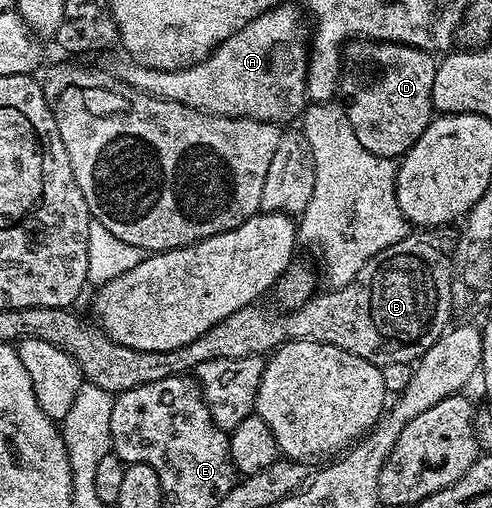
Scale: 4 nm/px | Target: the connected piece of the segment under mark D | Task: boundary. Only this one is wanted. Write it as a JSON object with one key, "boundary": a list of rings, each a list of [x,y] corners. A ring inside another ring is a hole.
{"boundary":[[[360,37],[344,46],[341,52],[341,99],[343,95],[342,102],[349,117],[349,125],[353,125],[353,133],[357,133],[357,141],[361,141],[369,153],[394,160],[406,155],[421,133],[425,133],[433,118],[431,98],[436,66],[437,59],[432,52],[404,43],[388,43],[386,39]]]}

